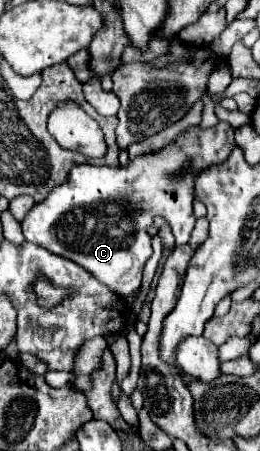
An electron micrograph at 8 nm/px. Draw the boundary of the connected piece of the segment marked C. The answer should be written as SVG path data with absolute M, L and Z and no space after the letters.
M219 121L211 129L201 129L199 125L187 129L167 149L161 149L159 153L153 153L149 157L137 157L129 163L129 167L111 169L111 167L75 165L69 173L69 181L65 181L61 187L55 187L45 201L37 203L29 211L29 215L21 223L23 235L29 243L41 245L51 253L71 259L83 269L89 269L89 273L93 273L97 281L107 285L109 291L117 293L117 297L131 295L133 291L139 289L143 267L151 257L151 237L147 235L147 227L153 223L153 217L161 215L167 223L171 223L176 246L187 244L195 227L195 215L191 209L193 177L199 171L207 169L209 165L225 161L225 157L229 157L233 147L235 147L233 127L229 123Z

